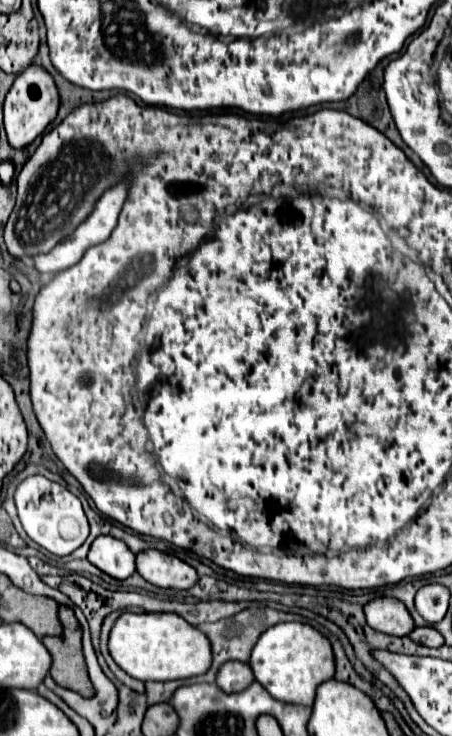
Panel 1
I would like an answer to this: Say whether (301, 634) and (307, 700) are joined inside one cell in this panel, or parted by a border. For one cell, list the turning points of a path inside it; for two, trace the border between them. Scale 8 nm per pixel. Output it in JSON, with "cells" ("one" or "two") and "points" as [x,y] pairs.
{"cells":"one","points":[[305,667]]}

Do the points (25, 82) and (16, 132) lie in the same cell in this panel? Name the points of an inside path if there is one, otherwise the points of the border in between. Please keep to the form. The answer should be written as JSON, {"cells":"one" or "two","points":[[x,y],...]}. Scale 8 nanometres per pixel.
{"cells":"one","points":[[19,107]]}

